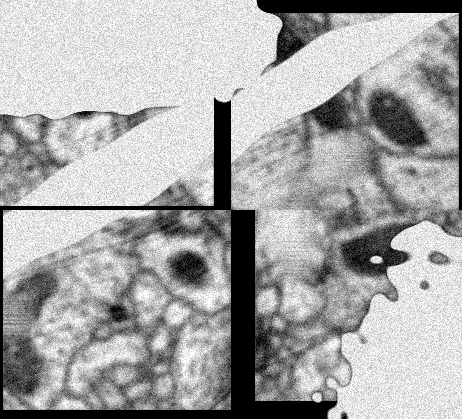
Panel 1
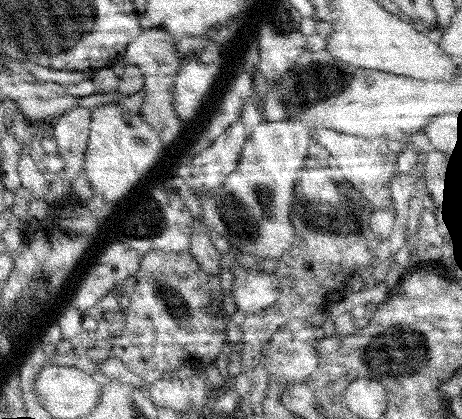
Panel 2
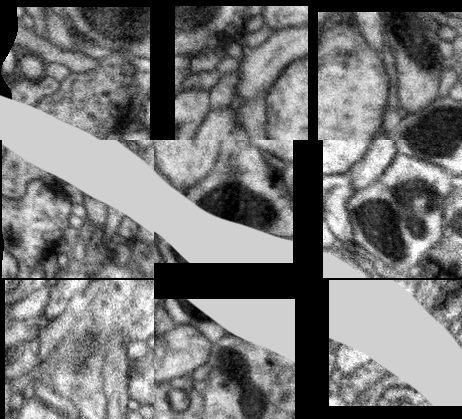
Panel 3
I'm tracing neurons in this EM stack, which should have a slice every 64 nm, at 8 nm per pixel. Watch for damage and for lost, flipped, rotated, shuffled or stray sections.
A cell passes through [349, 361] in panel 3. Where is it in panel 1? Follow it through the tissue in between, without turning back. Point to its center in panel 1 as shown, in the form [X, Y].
[299, 303]

